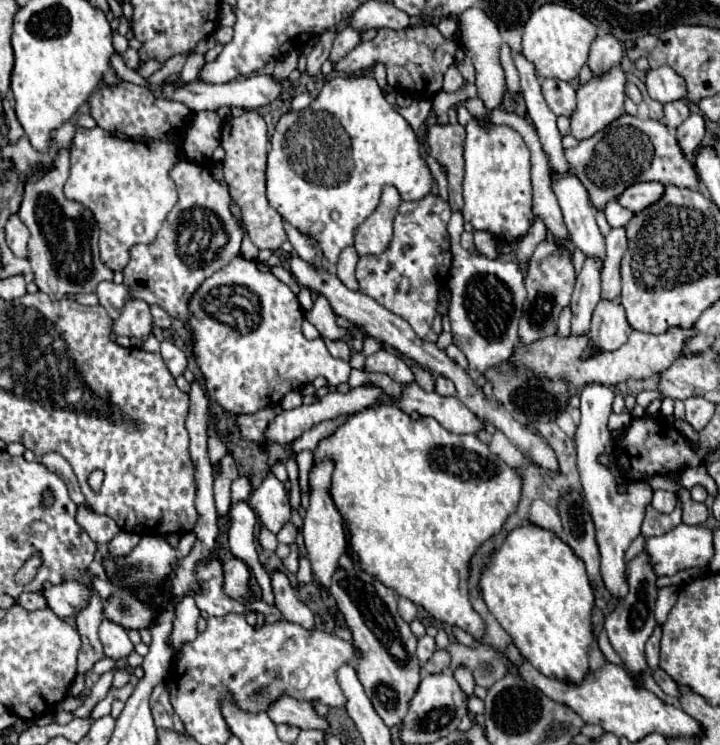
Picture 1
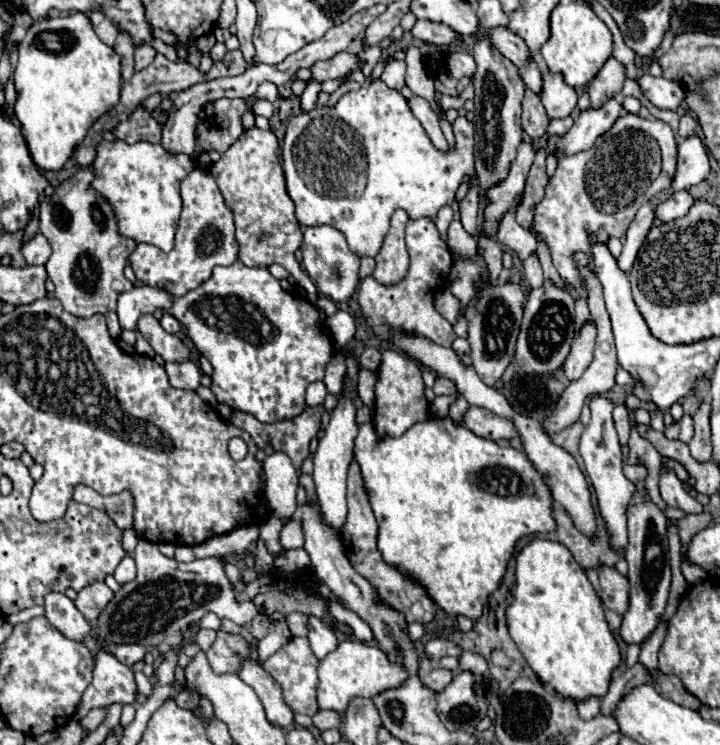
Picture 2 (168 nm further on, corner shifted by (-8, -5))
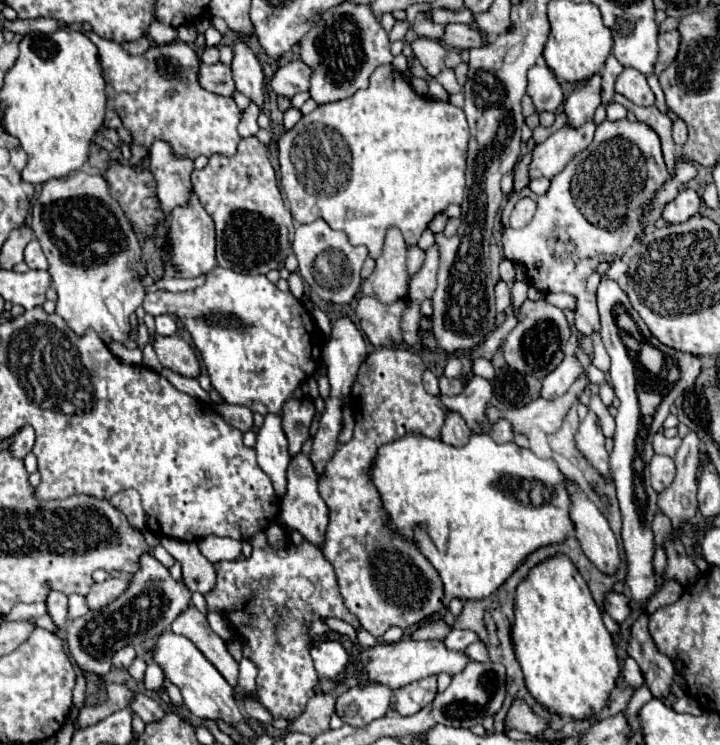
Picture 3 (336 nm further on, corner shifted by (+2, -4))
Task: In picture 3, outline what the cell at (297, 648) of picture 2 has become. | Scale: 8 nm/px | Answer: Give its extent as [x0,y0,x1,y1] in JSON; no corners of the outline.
[206,532,360,720]

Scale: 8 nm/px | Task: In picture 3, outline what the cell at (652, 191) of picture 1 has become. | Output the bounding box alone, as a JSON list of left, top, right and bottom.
[662,190,700,224]

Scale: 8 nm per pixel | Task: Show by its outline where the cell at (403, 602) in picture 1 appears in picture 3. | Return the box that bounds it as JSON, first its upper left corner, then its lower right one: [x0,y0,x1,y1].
[320,348,448,638]

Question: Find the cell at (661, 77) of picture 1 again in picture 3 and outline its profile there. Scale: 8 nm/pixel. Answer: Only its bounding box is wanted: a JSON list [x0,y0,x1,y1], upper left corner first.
[616,68,654,106]

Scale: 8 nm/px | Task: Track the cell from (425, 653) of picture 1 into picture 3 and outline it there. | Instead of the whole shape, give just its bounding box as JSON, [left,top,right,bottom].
[444,628,478,652]

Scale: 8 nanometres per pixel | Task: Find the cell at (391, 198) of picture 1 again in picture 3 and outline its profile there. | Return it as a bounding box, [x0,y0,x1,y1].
[362,228,408,304]

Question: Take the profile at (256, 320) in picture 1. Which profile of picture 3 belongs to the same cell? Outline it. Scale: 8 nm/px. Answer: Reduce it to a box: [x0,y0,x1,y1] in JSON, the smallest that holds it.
[142,266,322,416]

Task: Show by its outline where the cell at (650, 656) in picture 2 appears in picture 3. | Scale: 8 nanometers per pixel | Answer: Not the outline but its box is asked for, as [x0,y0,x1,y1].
[622,658,644,690]

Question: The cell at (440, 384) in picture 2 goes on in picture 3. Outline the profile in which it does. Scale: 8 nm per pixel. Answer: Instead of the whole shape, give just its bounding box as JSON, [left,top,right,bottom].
[438,376,462,396]

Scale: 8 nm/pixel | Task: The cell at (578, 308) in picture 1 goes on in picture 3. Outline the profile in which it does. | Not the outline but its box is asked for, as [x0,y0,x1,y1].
[542,354,582,400]

